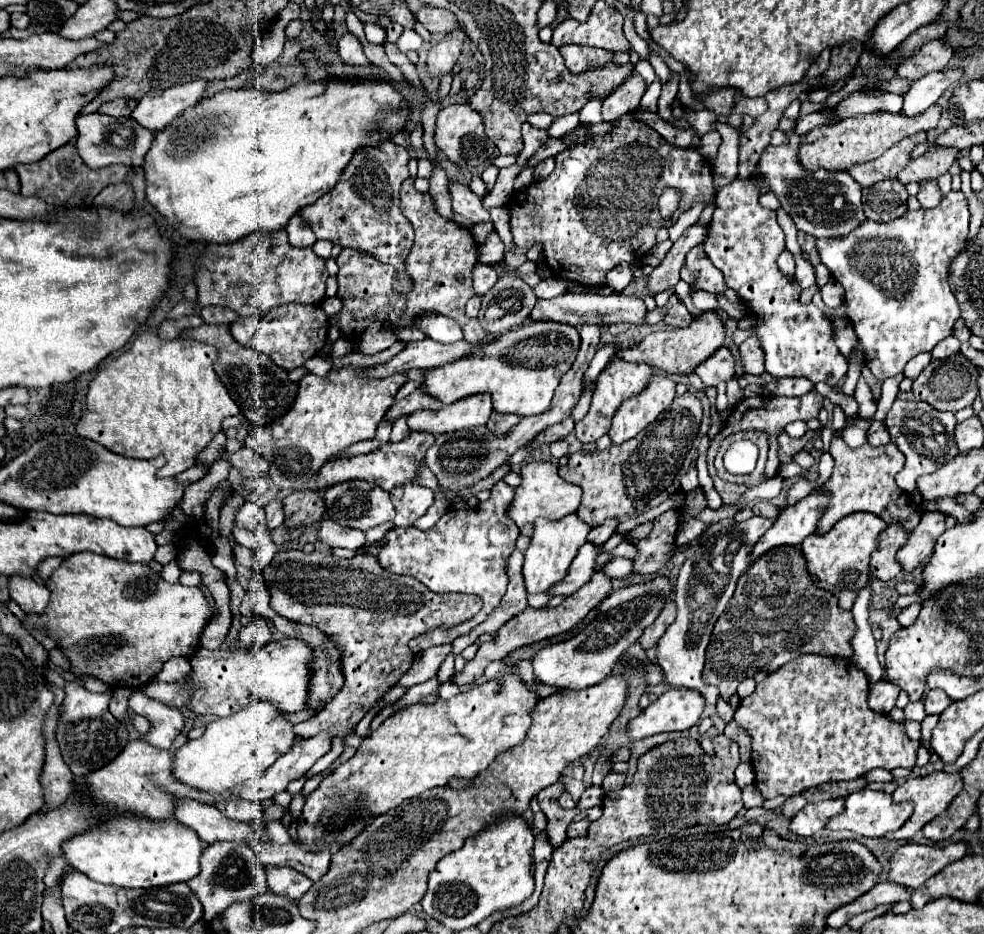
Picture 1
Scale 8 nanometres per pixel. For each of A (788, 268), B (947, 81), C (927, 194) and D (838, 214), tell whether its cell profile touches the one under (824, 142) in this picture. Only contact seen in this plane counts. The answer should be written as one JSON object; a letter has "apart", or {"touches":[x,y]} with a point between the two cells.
{"A":"apart","B":{"touches":[916,114]},"C":"apart","D":{"touches":[817,169]}}

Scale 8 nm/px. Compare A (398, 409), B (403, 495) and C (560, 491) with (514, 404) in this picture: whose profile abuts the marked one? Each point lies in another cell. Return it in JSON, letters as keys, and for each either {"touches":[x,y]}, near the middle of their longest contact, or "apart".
{"A":{"touches":[431,397]},"B":"apart","C":"apart"}

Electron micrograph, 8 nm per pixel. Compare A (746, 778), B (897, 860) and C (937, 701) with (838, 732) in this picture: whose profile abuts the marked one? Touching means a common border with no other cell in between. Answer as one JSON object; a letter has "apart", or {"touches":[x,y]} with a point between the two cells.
{"A":{"touches":[753,772]},"B":"apart","C":"apart"}

